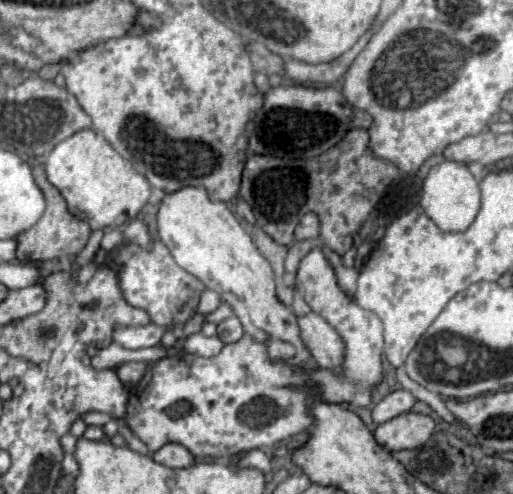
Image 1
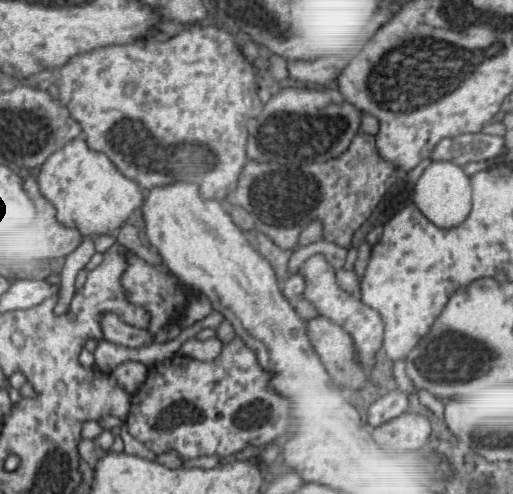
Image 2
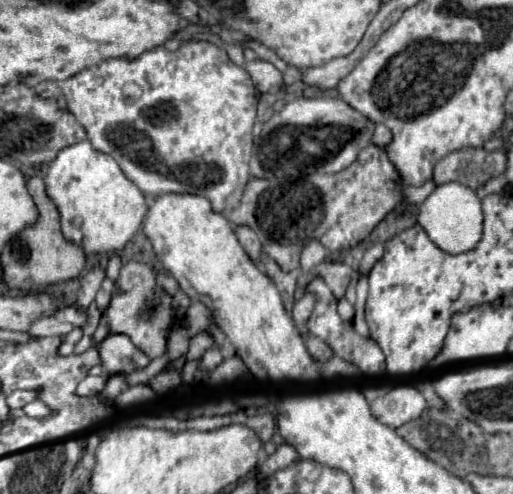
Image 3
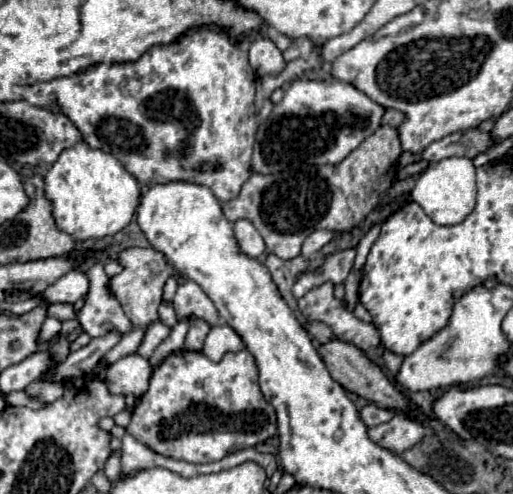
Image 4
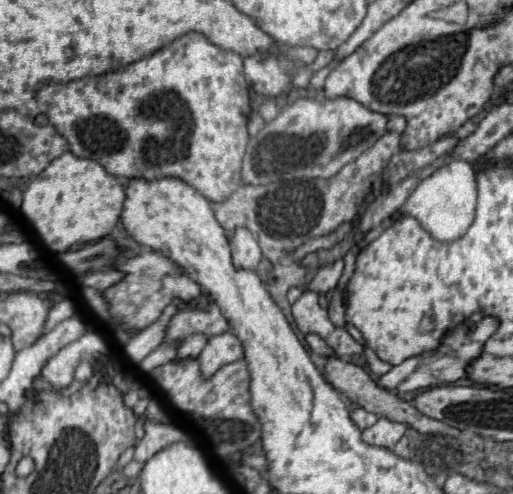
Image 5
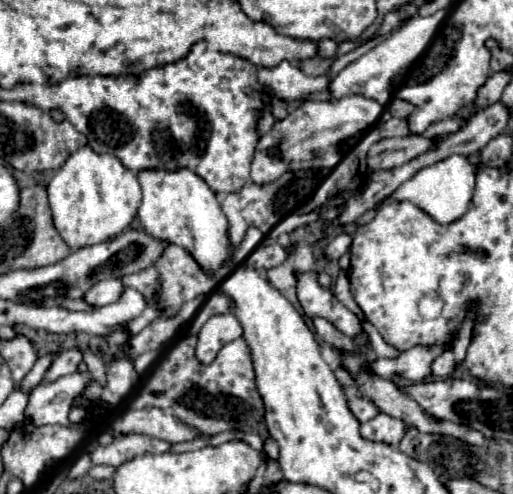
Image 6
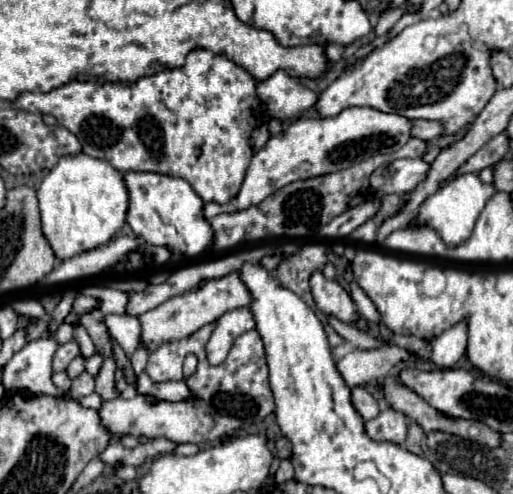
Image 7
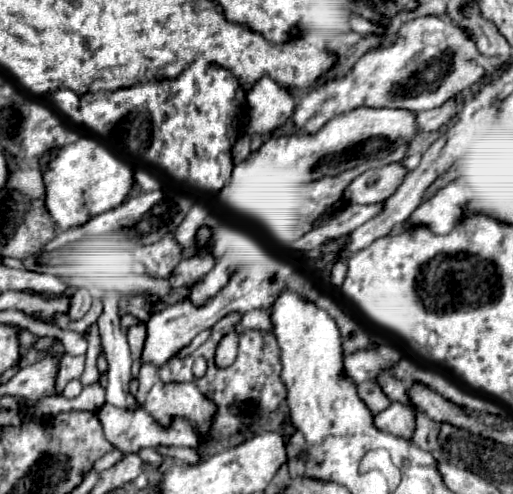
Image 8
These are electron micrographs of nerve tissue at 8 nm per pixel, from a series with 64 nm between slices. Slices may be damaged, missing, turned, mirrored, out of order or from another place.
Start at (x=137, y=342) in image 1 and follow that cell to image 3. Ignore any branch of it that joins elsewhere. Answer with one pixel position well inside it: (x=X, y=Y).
(x=118, y=354)

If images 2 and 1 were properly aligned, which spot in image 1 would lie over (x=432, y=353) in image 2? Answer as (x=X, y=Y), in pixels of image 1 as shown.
(x=430, y=355)

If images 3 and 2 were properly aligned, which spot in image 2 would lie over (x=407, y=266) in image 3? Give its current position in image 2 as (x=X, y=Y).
(x=404, y=244)

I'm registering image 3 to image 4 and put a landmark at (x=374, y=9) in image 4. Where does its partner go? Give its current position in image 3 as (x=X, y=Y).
(x=372, y=23)

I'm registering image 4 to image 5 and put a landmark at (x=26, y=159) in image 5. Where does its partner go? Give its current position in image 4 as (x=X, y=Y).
(x=39, y=150)

